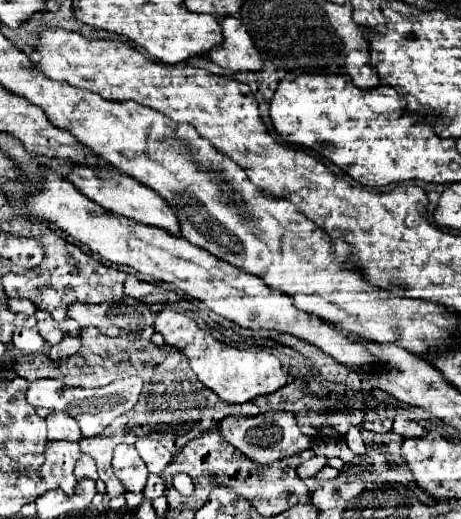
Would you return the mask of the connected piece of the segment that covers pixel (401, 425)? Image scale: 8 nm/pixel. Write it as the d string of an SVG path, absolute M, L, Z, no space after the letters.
M397 418L393 422L393 432L401 434L401 436L423 436L425 434L425 430L417 422L405 420L405 418Z

